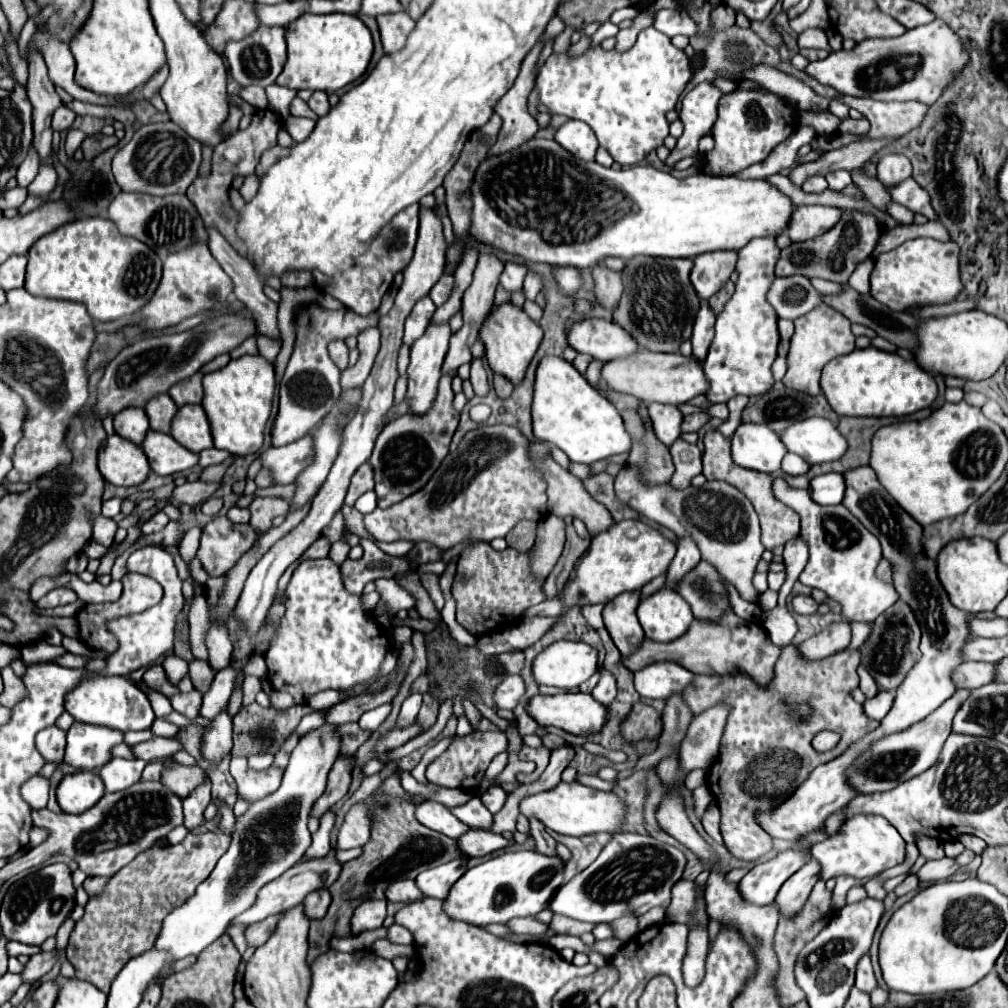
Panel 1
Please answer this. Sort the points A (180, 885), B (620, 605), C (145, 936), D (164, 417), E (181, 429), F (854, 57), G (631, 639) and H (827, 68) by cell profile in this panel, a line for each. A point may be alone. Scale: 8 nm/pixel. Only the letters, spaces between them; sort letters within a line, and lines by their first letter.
A C
B G
D
E
F H

